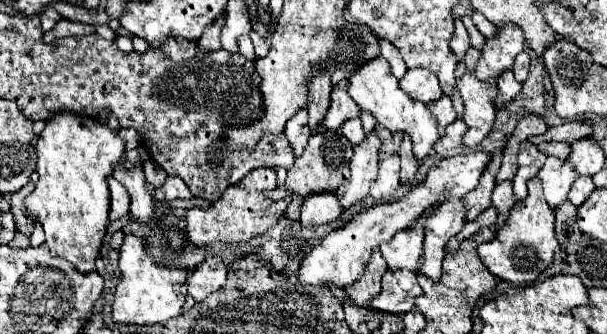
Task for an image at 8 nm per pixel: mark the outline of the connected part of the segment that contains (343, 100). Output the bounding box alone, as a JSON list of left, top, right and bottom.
[321,81,359,129]

